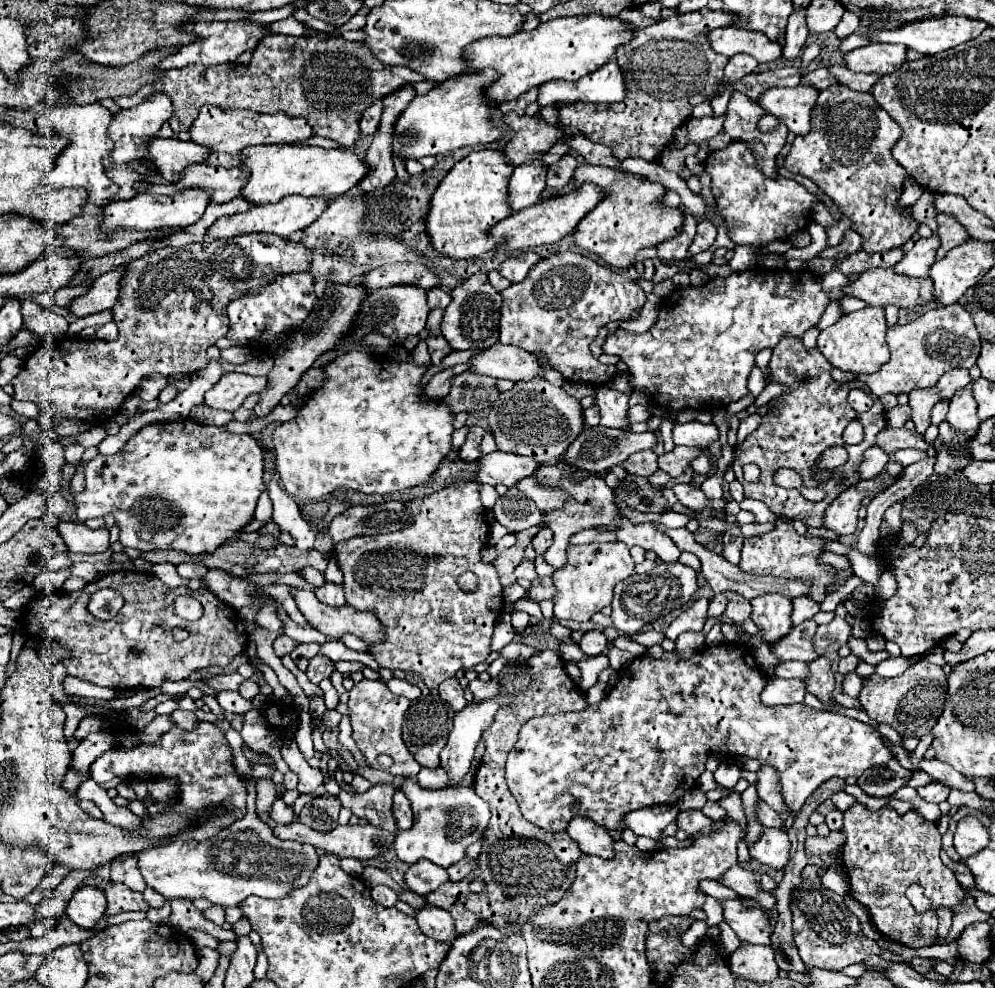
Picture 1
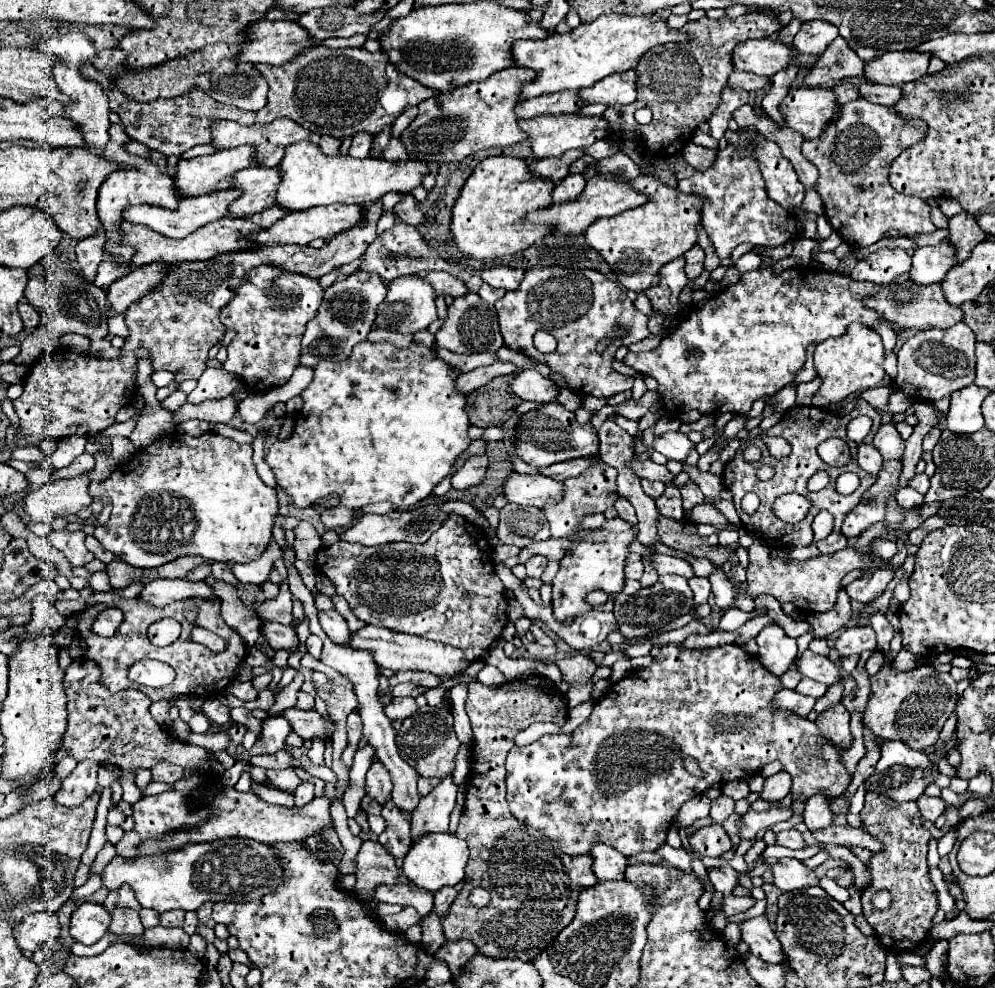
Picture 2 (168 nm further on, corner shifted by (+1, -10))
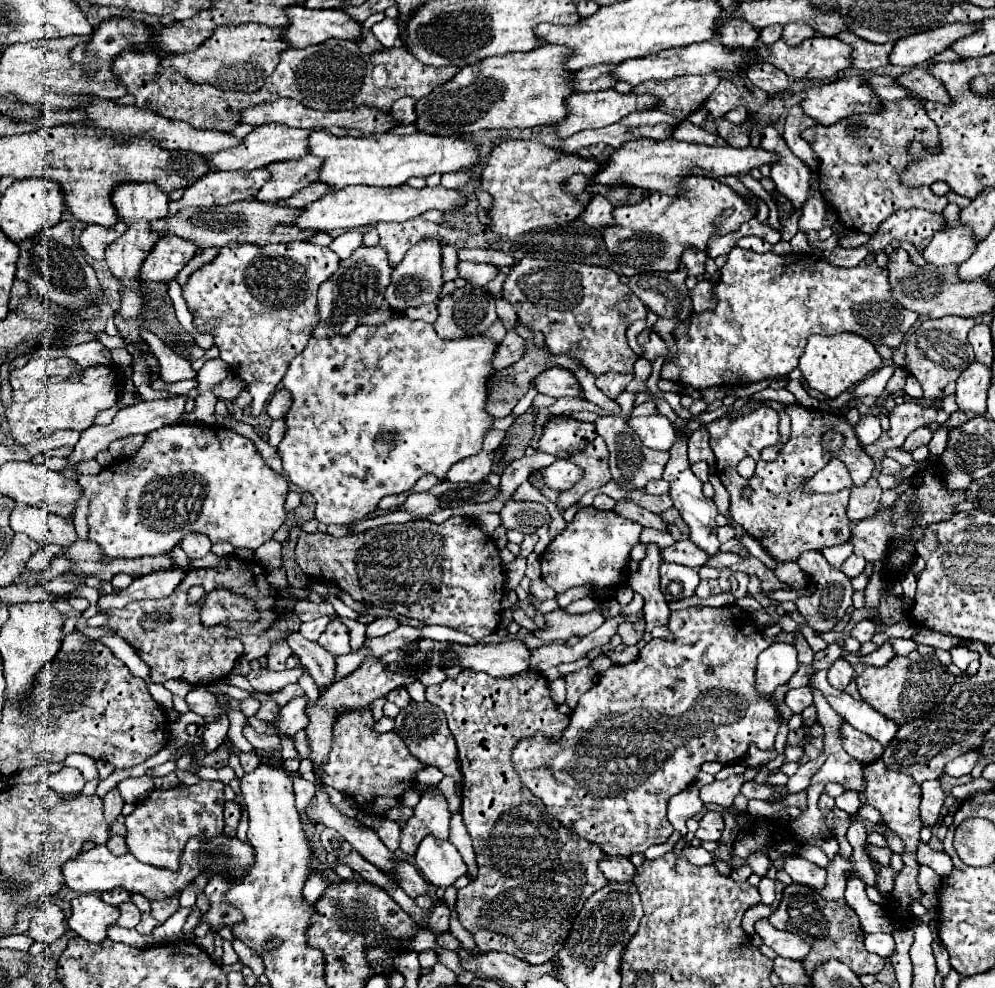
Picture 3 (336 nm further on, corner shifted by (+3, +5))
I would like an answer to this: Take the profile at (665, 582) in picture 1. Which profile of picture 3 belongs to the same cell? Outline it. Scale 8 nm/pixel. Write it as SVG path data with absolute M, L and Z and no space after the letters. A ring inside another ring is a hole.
M661 564L661 592L667 602L691 598L699 584L699 574L695 568L679 564Z

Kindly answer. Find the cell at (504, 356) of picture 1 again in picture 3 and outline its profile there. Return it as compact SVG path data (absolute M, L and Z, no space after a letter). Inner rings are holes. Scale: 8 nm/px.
M559 366L545 370L537 376L537 390L551 398L561 398L561 396L577 398L581 394L581 386L577 378L567 368L559 368Z

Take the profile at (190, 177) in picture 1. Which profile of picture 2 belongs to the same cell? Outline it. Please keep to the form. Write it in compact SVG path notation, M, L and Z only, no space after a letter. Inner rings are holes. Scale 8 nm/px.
M249 167L233 175L233 189L241 189L241 195L229 205L233 217L259 213L273 205L273 191L277 191L277 167Z

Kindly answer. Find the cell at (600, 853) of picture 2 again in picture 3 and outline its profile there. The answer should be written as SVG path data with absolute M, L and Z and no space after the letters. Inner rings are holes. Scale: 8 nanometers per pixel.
M607 858L599 862L601 872L605 874L605 878L609 882L631 882L633 876L637 874L635 866L629 860L615 860L615 858Z

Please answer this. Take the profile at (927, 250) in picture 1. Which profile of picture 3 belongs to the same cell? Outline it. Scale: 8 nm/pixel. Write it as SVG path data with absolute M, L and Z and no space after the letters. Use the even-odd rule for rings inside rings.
M951 226L943 232L937 232L931 244L925 248L923 258L935 266L961 264L977 248L977 238L967 226Z

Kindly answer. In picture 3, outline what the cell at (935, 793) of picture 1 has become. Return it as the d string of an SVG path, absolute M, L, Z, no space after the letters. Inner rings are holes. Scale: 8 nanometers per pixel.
M939 780L923 782L921 790L923 790L921 822L923 822L923 826L935 826L939 822L939 816L941 816L945 794L943 794L943 790L939 786Z

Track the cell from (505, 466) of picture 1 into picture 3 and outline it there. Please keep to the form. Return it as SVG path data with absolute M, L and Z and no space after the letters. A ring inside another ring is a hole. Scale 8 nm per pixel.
M555 460L551 466L543 468L537 474L543 474L543 480L547 482L549 488L559 488L559 490L573 488L583 478L583 470L575 466L571 460Z

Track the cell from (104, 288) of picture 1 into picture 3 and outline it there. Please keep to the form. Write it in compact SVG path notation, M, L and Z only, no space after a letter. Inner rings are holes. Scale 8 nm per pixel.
M163 236L141 268L143 282L169 282L195 256L197 246L179 236Z

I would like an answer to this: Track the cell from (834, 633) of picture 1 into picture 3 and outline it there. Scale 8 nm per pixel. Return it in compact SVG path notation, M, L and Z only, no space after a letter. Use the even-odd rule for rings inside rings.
M863 620L863 622L855 624L855 628L851 630L851 636L857 638L861 644L869 642L873 638L873 634L875 634L875 622L871 622L871 620Z

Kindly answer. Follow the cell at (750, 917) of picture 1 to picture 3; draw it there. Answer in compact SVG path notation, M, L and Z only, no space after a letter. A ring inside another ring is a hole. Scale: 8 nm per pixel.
M759 920L755 924L755 932L763 938L765 946L775 950L783 958L803 960L811 950L811 944L807 944L803 938L795 936L793 932L783 932L783 930L773 928L769 920Z

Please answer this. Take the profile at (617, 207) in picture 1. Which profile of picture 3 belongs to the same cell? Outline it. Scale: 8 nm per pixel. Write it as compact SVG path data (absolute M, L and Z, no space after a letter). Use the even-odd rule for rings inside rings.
M691 176L685 178L687 192L675 198L659 192L651 192L637 204L625 204L613 210L613 218L619 228L605 228L603 238L609 254L619 264L625 276L641 272L675 272L685 248L707 250L711 236L723 236L735 232L741 224L749 222L757 212L743 196L731 190L727 184L715 178ZM723 210L731 210L731 216L721 220Z

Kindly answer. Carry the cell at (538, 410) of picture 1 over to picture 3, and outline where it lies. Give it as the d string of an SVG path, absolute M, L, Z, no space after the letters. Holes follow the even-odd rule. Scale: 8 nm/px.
M553 416L545 426L545 432L539 440L539 450L565 460L575 452L585 450L585 446L595 438L595 426L587 422L577 422L573 418Z

